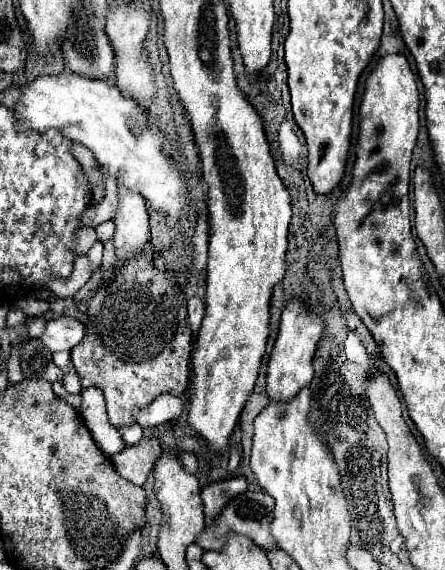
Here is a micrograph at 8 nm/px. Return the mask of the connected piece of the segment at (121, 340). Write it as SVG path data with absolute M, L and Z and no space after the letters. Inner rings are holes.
M149 209L149 219L151 241L145 253L135 257L135 261L125 261L125 265L115 269L115 275L97 289L89 303L85 337L71 349L71 363L83 389L99 387L103 391L107 415L115 427L131 425L133 409L149 405L157 395L183 395L187 389L193 333L187 323L187 283L181 279L203 279L207 273L209 223L207 227L197 225L193 233L173 233L169 225L165 225L165 217L155 209ZM147 267L155 271L155 279L141 275L147 273ZM175 283L181 283L181 293Z

